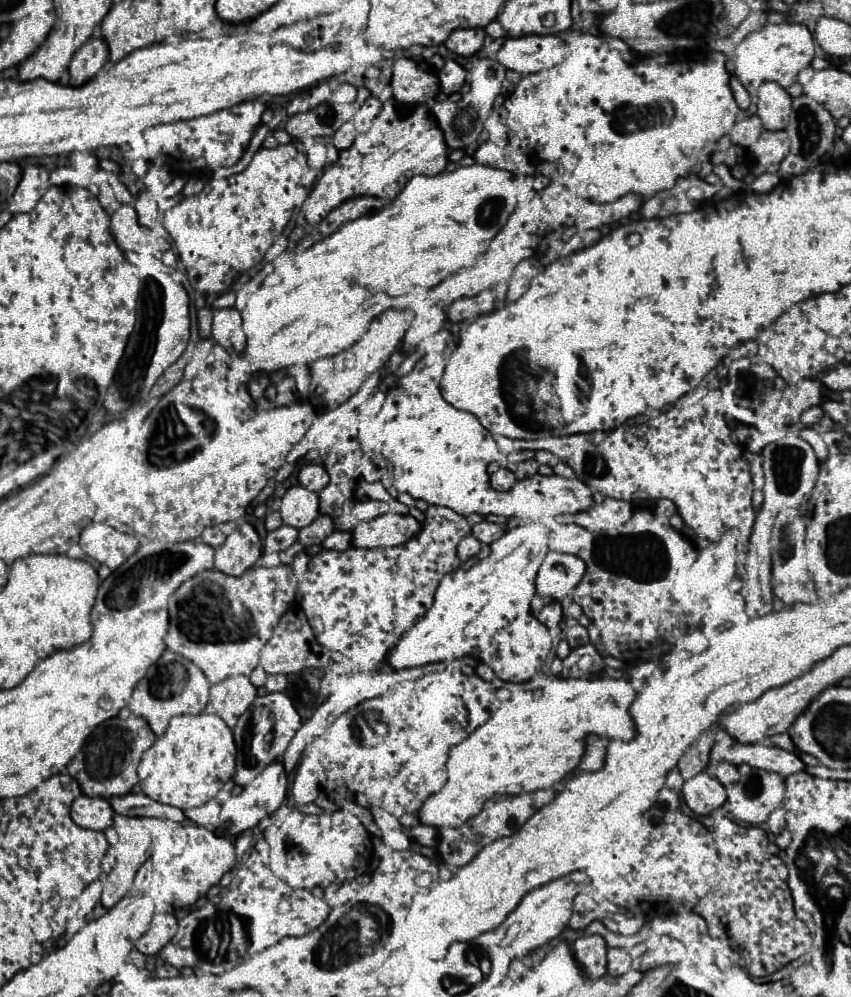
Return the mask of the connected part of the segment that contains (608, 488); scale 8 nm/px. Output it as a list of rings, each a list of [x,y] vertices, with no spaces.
[[[707,401],[695,405],[675,405],[669,411],[659,413],[657,417],[649,419],[643,425],[621,425],[609,431],[597,431],[587,435],[569,435],[569,437],[547,437],[537,441],[519,441],[507,437],[495,437],[501,453],[511,453],[517,449],[547,449],[557,455],[563,463],[575,469],[577,477],[585,481],[593,491],[601,491],[607,497],[615,499],[659,499],[667,497],[677,505],[677,513],[684,524],[694,530],[696,537],[706,538],[709,541],[719,541],[719,537],[727,529],[735,529],[735,533],[745,539],[753,527],[755,509],[751,503],[753,483],[749,465],[741,457],[739,447],[733,443],[733,433],[721,413],[717,413]]]

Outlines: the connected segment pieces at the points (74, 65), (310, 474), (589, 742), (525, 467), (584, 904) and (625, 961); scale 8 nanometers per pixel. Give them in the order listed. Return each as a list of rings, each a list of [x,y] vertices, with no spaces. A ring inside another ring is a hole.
[[[89,39],[69,63],[69,85],[85,85],[91,81],[107,63],[107,47],[101,39]]]
[[[305,463],[305,465],[301,465],[301,469],[297,473],[297,479],[299,479],[299,483],[305,489],[315,491],[315,493],[319,493],[329,483],[329,475],[323,469],[323,465],[319,465],[319,463]]]
[[[587,735],[587,739],[585,739],[585,755],[581,759],[579,769],[597,771],[603,765],[603,755],[605,755],[603,739],[597,737],[597,735]]]
[[[527,459],[527,461],[523,461],[523,463],[517,465],[515,475],[517,475],[517,479],[527,479],[527,477],[535,475],[537,471],[539,471],[539,463],[535,459]]]
[[[581,891],[577,897],[575,897],[575,911],[591,911],[591,909],[595,909],[595,899],[593,897],[589,897],[589,893],[585,893],[585,891]]]
[[[609,949],[609,975],[623,975],[631,969],[631,955],[627,949]]]

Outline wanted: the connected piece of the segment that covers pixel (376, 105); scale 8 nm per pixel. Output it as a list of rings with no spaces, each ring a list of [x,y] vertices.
[[[369,97],[369,99],[367,99],[367,101],[357,109],[357,113],[355,113],[353,121],[351,121],[351,123],[355,125],[355,131],[357,131],[357,133],[365,133],[365,131],[369,129],[369,125],[373,123],[373,119],[377,117],[379,109],[381,109],[379,99]]]

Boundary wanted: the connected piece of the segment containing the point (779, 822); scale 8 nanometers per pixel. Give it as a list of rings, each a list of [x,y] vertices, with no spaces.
[[[779,807],[779,809],[775,809],[773,813],[771,813],[771,817],[769,817],[769,821],[767,821],[767,829],[773,833],[773,835],[779,835],[783,829],[785,829],[785,809],[783,807]]]

